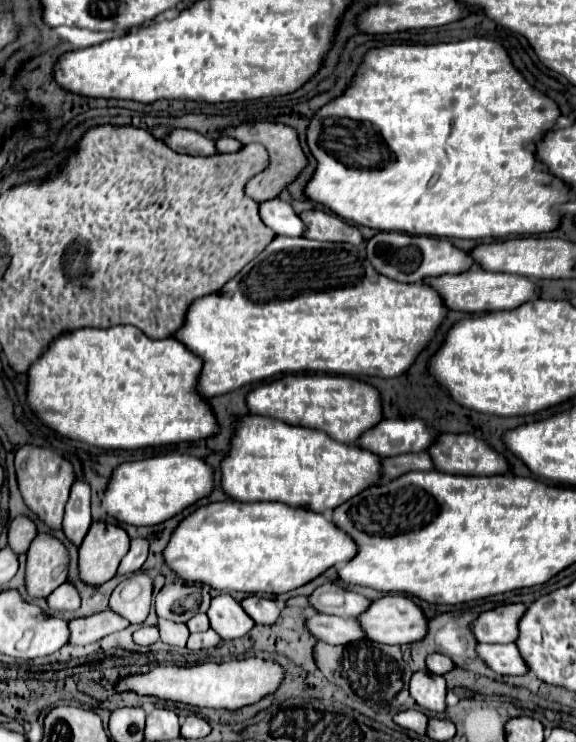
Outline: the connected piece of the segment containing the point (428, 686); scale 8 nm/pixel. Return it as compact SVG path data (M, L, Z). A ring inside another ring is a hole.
M419 670L411 678L411 696L421 708L427 708L431 712L443 712L445 710L445 694L447 694L447 684L443 676L437 676L433 672Z

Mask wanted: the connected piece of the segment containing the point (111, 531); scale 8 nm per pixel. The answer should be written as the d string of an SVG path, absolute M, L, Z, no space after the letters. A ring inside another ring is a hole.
M95 520L79 548L81 578L91 586L101 586L117 574L119 562L129 552L131 538L121 526Z

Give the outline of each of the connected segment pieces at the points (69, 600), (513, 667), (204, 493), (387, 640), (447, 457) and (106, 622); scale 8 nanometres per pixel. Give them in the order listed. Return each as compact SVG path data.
M65 582L49 594L47 602L53 610L77 610L81 606L81 596L71 582Z
M479 644L479 656L487 666L499 674L527 674L529 666L525 664L517 644Z
M165 454L139 462L127 462L115 468L103 506L111 516L125 524L155 526L177 516L201 498L207 498L213 488L213 468L205 464L205 460L189 454Z
M389 594L385 598L375 600L359 620L367 628L367 638L381 644L411 644L423 640L427 636L429 624L429 618L425 616L423 608L417 606L415 600L407 594Z
M443 434L427 452L435 468L449 474L491 476L509 472L507 458L471 434Z
M111 608L87 616L87 618L75 618L69 622L71 628L71 638L69 644L93 644L113 632L119 632L123 628L129 626L129 620L125 620L123 616L119 616L117 612L113 612Z

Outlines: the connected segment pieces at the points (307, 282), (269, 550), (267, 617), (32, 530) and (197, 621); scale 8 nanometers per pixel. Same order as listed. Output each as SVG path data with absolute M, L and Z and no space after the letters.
M277 236L221 292L199 298L189 308L185 324L175 332L175 338L205 360L199 392L219 396L251 382L295 372L403 376L415 364L419 352L437 336L447 312L449 308L433 286L423 282L403 284L379 274L359 246Z
M225 500L201 506L187 516L173 532L165 560L179 578L209 584L215 590L285 594L337 564L347 564L357 550L347 532L313 510L291 508L281 502Z
M249 596L241 602L245 612L255 620L255 624L275 624L281 610L277 608L275 600L261 598L261 596Z
M17 516L9 524L9 548L17 554L27 552L35 536L37 536L37 526L27 516Z
M207 614L193 616L193 618L187 622L187 626L189 626L189 632L203 632L203 630L209 630L209 628L211 628Z

